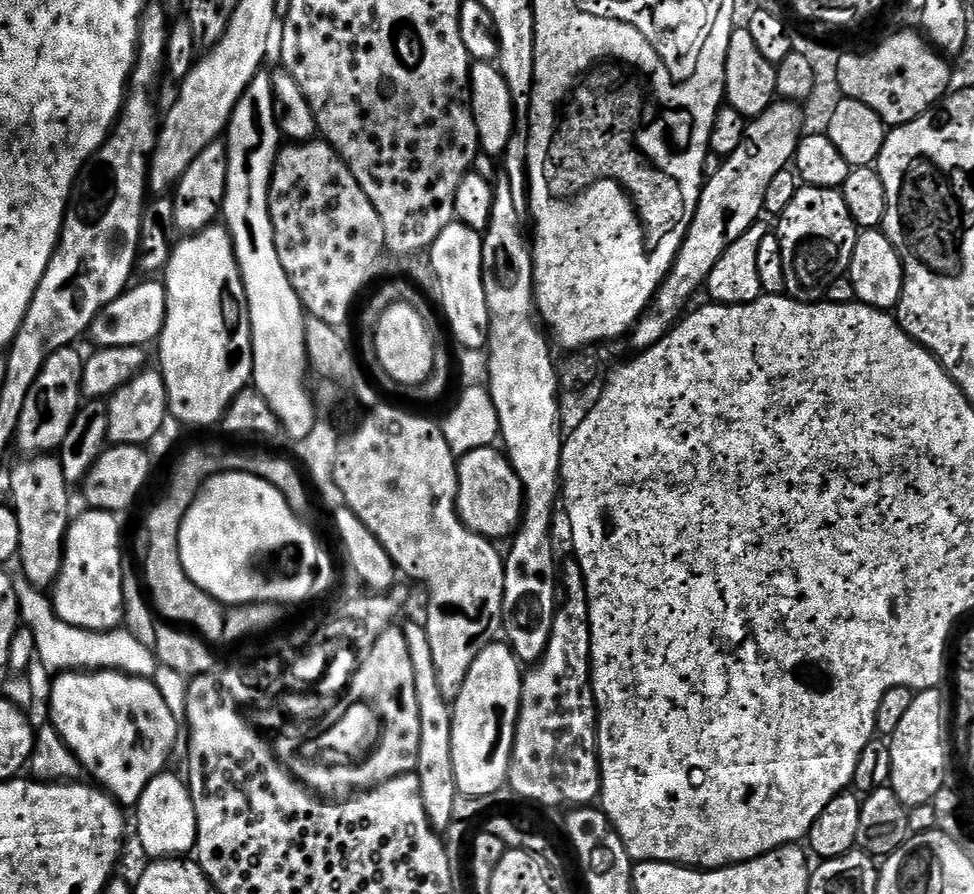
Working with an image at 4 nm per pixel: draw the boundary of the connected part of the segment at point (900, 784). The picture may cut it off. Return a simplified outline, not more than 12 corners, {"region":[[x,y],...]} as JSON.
{"region":[[916,692],[890,733],[890,786],[909,810],[948,780],[950,700]]}

